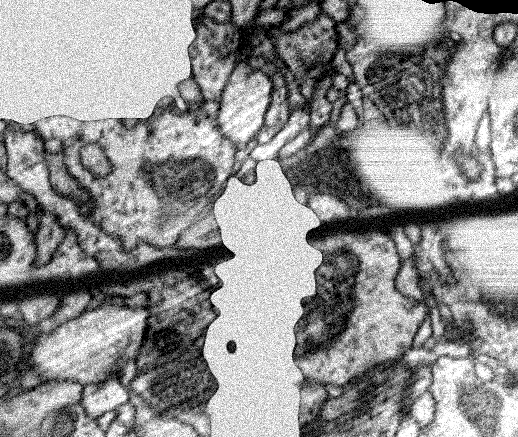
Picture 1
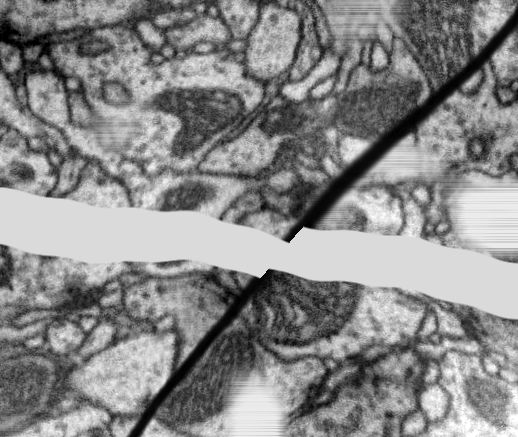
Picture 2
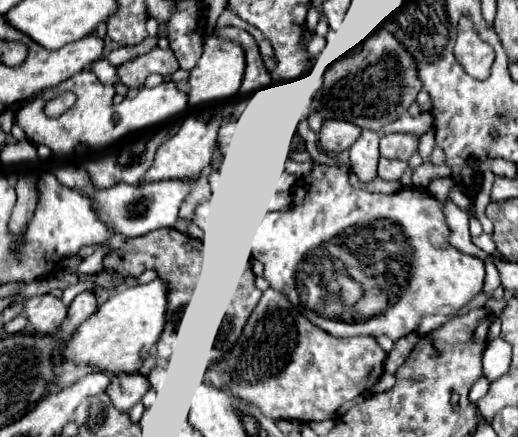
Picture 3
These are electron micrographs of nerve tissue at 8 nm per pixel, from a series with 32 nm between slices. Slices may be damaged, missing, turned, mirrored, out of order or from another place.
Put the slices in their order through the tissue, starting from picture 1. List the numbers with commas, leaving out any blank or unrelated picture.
1, 2, 3

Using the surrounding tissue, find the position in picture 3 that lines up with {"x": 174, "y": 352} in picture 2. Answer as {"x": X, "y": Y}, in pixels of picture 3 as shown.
{"x": 159, "y": 300}

